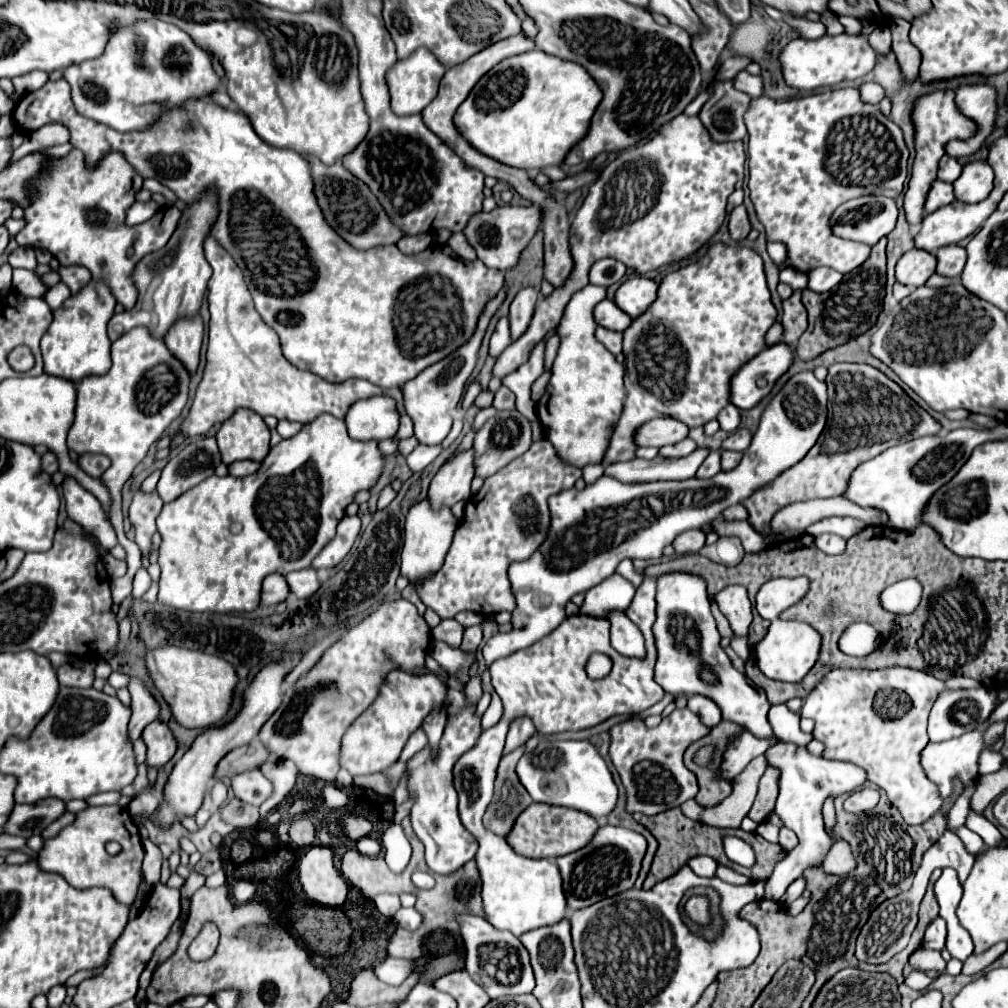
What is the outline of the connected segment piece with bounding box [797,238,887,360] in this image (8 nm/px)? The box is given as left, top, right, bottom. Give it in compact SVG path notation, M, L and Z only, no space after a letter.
M881 238L871 248L871 256L857 270L845 274L843 280L833 290L823 294L803 290L803 304L809 314L809 328L803 332L797 344L797 356L801 360L811 360L821 352L865 332L869 326L877 322L877 316L883 306L881 298L885 288L885 246L887 246L887 238Z

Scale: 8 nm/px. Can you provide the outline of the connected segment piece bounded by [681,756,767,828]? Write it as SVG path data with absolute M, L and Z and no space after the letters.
M757 756L753 762L749 762L745 769L733 780L733 792L717 806L703 808L695 800L689 800L681 804L681 812L697 822L703 822L707 826L715 828L739 828L741 820L747 816L758 784L767 768L765 756Z

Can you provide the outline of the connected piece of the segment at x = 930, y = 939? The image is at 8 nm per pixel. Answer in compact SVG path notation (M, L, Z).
M937 916L925 930L925 938L923 938L923 948L929 950L941 950L945 946L945 936L947 936L947 926L945 920L941 916Z

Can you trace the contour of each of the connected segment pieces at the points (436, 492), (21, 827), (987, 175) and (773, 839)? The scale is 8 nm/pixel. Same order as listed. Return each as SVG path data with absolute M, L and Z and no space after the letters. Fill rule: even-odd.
M473 448L451 456L431 480L429 500L433 506L453 506L459 500L467 500L471 494L473 474Z
M47 798L45 802L37 802L33 806L15 804L9 820L3 826L3 834L11 836L23 836L31 838L33 834L41 834L43 828L47 828L57 816L65 812L65 802L57 798Z
M971 160L963 166L961 176L953 182L955 198L967 204L981 202L993 190L993 168L987 160Z
M762 822L756 829L756 833L771 843L778 843L779 830L780 828L769 822Z

